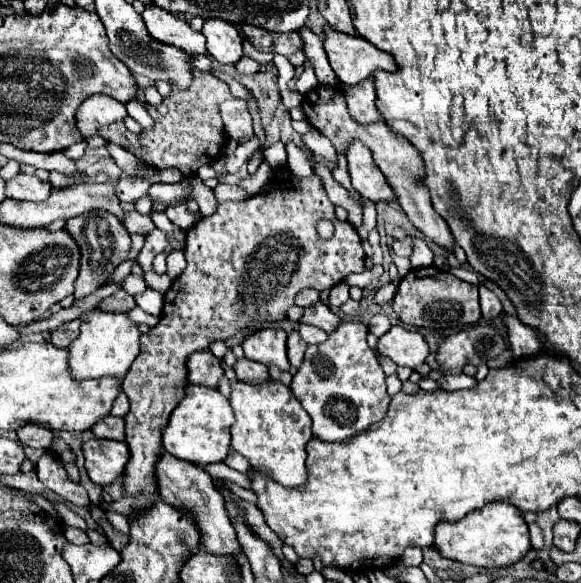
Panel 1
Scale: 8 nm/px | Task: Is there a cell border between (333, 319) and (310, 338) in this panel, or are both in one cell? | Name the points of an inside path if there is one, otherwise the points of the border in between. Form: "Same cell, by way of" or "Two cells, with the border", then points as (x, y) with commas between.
Two cells, with the border (300, 324), (313, 325), (314, 327), (320, 328), (322, 331), (325, 331), (328, 335)

